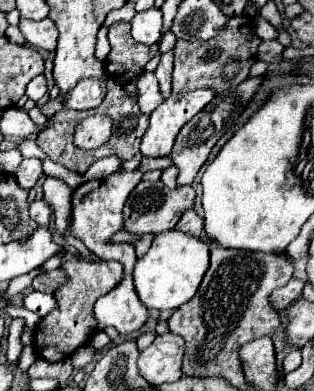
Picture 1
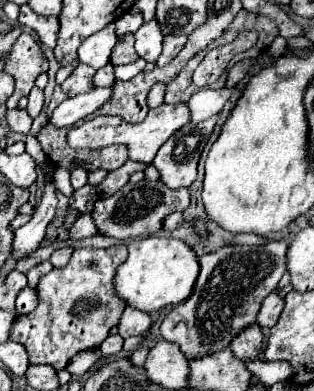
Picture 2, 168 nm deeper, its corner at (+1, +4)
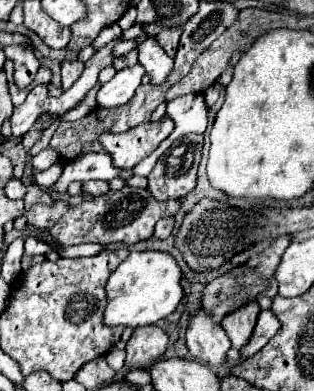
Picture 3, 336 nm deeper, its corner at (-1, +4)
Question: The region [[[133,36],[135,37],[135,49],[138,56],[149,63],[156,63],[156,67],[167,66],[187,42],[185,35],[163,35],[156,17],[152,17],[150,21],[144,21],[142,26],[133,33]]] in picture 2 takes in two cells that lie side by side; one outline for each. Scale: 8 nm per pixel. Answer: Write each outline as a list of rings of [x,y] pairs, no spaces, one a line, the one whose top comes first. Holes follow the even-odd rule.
[[[152,17],[150,21],[144,21],[133,36],[138,56],[149,63],[155,63],[163,47],[163,34],[156,17]]]
[[[163,35],[163,47],[160,57],[156,59],[156,67],[164,67],[173,60],[187,42],[185,35]]]

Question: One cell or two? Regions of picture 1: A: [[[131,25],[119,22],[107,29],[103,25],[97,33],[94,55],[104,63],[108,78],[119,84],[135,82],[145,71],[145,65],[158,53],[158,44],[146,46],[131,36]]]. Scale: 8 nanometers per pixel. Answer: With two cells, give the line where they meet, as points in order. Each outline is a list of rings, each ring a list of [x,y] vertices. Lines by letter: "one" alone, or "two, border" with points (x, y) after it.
A: two, border (108, 29), (107, 38), (110, 50), (104, 62)

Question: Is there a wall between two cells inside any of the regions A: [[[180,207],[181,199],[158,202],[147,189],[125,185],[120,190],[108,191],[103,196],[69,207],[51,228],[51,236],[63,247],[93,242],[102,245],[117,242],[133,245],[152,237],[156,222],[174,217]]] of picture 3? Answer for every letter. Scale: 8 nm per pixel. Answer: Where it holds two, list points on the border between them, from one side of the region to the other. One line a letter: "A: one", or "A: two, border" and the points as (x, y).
A: one

